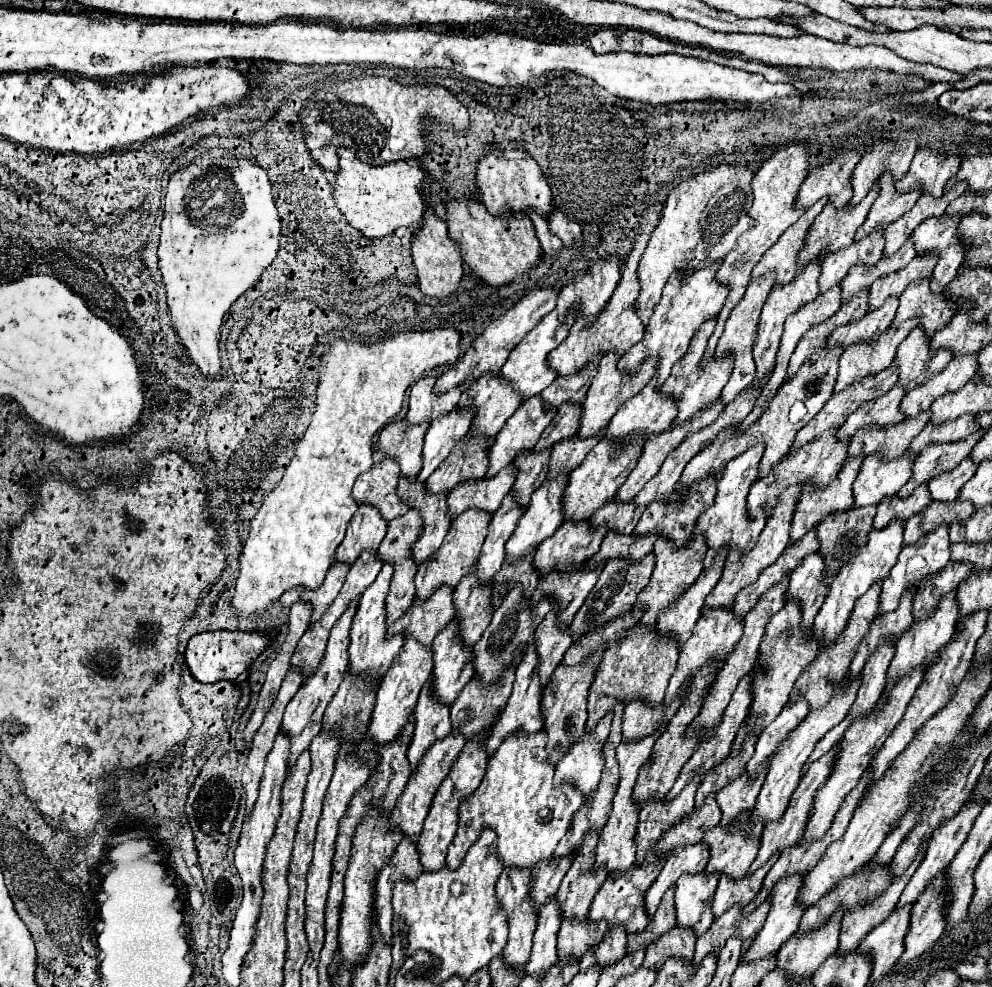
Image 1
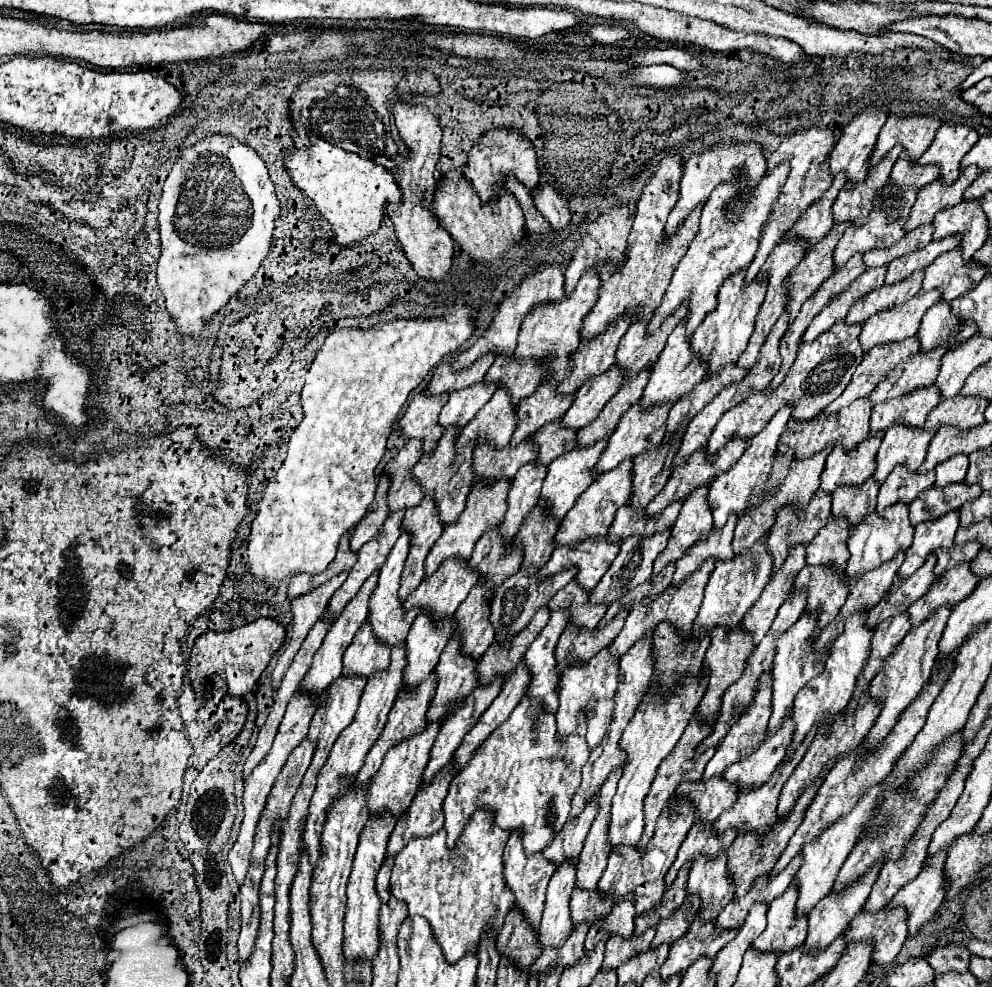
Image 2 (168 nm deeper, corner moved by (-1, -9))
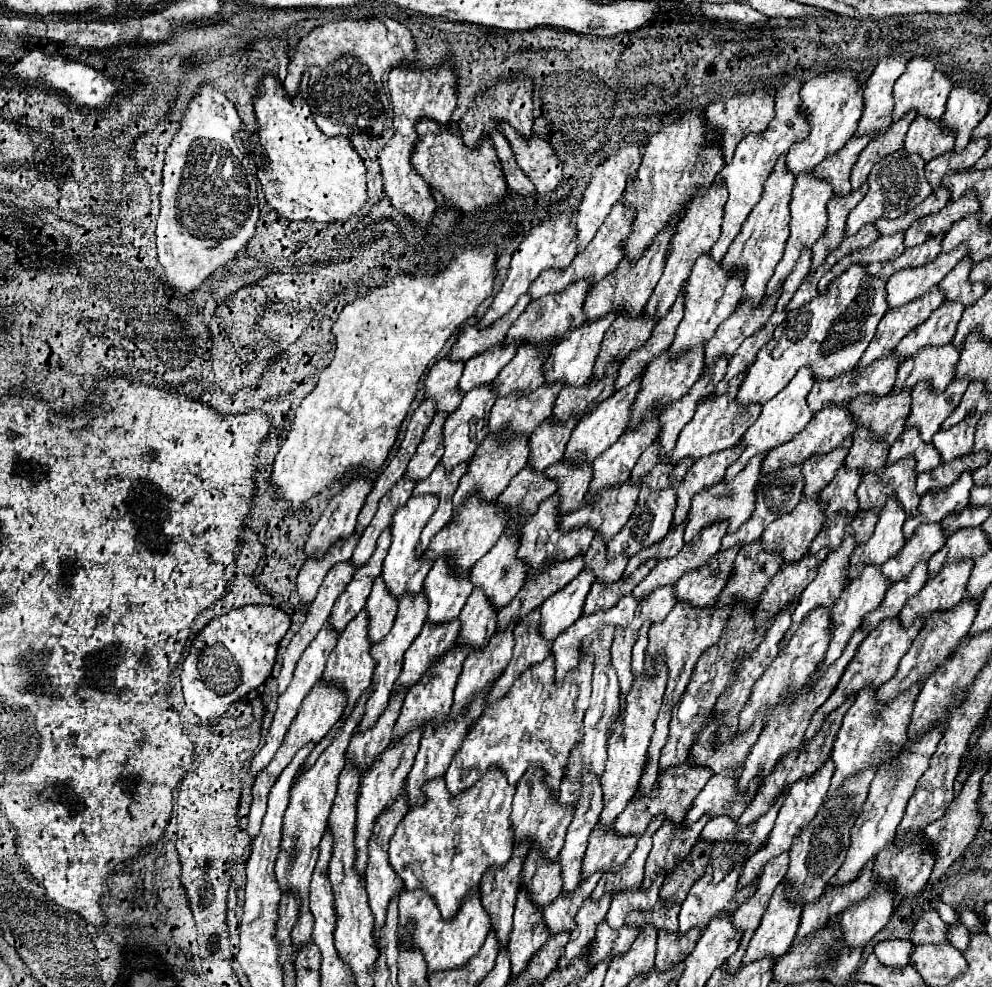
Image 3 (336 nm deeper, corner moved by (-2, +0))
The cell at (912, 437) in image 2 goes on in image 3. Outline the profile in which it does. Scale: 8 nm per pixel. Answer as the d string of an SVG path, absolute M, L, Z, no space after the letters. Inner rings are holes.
M959 379L949 383L943 393L933 393L927 383L917 383L911 391L911 413L905 419L905 429L915 427L925 443L931 443L933 433L959 405L969 381Z

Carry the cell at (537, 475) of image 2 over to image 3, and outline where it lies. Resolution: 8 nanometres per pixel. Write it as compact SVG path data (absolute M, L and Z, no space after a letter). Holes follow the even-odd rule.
M547 419L543 425L537 427L533 437L529 439L529 467L533 471L545 471L549 465L563 459L565 445L569 441L569 435L577 421L553 425L553 419Z

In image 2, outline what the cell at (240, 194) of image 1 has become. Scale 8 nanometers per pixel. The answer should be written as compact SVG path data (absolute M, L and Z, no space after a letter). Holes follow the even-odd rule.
M208 134L204 136L202 140L198 140L194 146L182 150L182 156L174 162L172 170L168 172L168 178L164 180L164 186L162 186L162 198L160 198L160 204L158 204L158 224L160 224L160 258L158 258L158 266L156 266L156 274L158 274L158 286L162 290L162 294L166 296L166 308L170 312L170 316L176 320L176 326L180 328L182 334L190 334L190 336L198 336L200 330L204 328L204 324L222 308L226 306L226 302L230 300L232 294L236 294L248 278L252 278L258 270L258 266L262 264L262 260L266 258L268 250L270 250L270 244L272 244L272 230L274 230L274 218L280 214L280 206L278 206L278 198L276 198L276 192L274 192L274 184L268 176L268 168L264 164L264 160L246 144L238 142L234 136L228 136L228 134ZM214 204L228 204L228 210L230 210L230 204L232 204L232 212L230 214L204 214L204 210L216 210Z

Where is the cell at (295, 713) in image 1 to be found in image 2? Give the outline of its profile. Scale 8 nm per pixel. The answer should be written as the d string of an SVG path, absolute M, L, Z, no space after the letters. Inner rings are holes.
M374 572L372 578L368 578L368 580L364 582L364 586L360 588L360 592L346 604L346 608L342 610L342 614L332 622L332 626L330 626L330 630L328 630L328 634L326 634L322 646L320 646L318 652L314 654L312 668L308 670L308 674L306 674L306 678L302 680L300 686L304 686L304 690L312 690L312 696L314 696L316 700L318 700L318 696L324 694L324 692L328 690L328 686L342 674L342 656L344 656L344 650L352 644L352 638L354 638L356 630L364 624L364 620L366 620L366 616L368 616L368 612L370 612L368 600L370 600L370 594L374 592L376 584L378 584L378 572Z

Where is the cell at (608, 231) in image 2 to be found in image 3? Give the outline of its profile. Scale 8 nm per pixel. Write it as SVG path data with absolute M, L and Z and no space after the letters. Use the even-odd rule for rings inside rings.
M625 137L625 141L621 143L621 147L615 149L613 155L607 157L607 161L593 171L591 183L589 183L585 195L583 195L583 201L579 205L577 219L575 219L577 221L577 253L581 253L581 249L585 249L589 245L589 241L595 237L597 229L601 227L601 223L605 221L605 217L609 215L609 211L613 209L613 205L621 199L627 181L635 177L635 173L639 169L639 163L641 163L639 145L635 143L635 139Z

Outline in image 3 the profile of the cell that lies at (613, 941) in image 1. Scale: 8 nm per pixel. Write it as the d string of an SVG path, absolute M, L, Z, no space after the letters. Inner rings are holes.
M655 817L649 823L647 831L637 841L637 849L631 853L631 857L627 859L627 863L623 865L621 871L617 871L617 873L605 873L605 879L607 879L605 891L617 895L621 891L637 891L641 887L643 867L645 867L647 855L649 855L651 845L653 845L653 833L661 827L661 821L665 821L665 817Z

